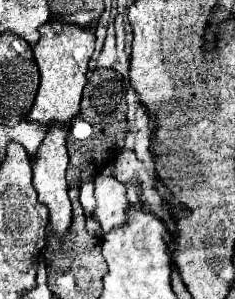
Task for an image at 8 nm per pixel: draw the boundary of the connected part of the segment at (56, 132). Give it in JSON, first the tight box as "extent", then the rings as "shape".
{"extent":[33,123,71,235],"shape":[[[63,123],[49,125],[45,139],[39,145],[37,155],[33,157],[33,185],[39,193],[39,201],[47,205],[49,209],[49,227],[57,235],[63,235],[71,227],[71,201],[69,201],[69,187],[65,181],[65,169],[69,163],[67,157],[67,147],[65,147],[65,137],[67,137],[67,127]]]}

